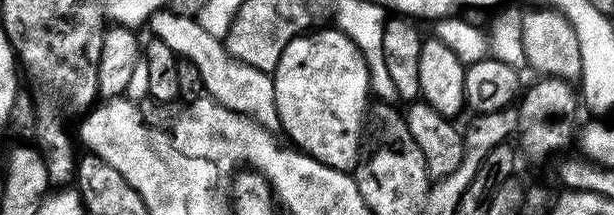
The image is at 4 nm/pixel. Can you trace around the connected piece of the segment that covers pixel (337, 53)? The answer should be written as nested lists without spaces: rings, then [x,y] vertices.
[[[327,29],[299,33],[293,41],[289,41],[289,45],[285,45],[281,61],[277,61],[273,72],[277,111],[282,130],[288,131],[301,151],[327,167],[350,172],[360,162],[359,146],[365,143],[365,124],[369,114],[367,98],[373,95],[371,74],[367,71],[365,57],[345,32],[323,30]]]

